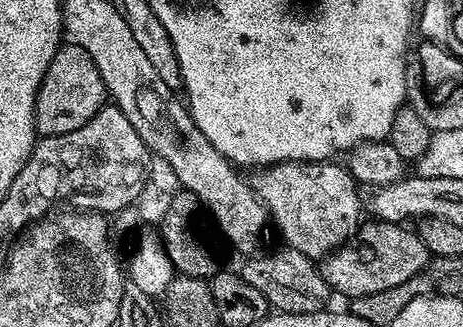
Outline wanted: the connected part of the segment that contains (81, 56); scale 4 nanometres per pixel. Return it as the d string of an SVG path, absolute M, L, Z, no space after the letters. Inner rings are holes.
M63 43L55 51L51 63L45 72L41 89L37 92L35 103L35 123L41 137L67 135L83 127L106 104L105 84L99 75L99 67L83 51L83 47L72 43Z

